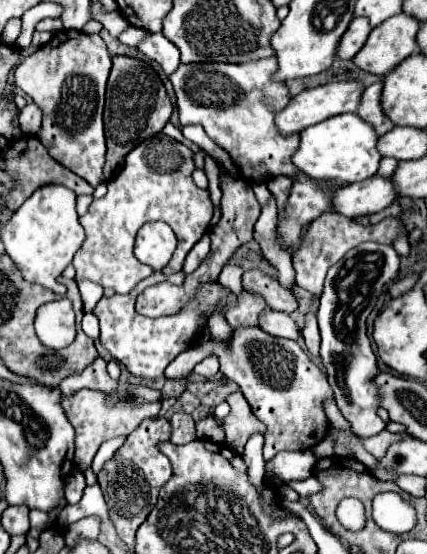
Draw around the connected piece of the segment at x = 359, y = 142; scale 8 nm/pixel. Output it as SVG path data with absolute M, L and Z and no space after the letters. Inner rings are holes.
M338 114L326 122L318 122L300 132L300 146L292 156L292 164L314 180L358 182L376 174L380 154L376 150L376 132L358 114Z

